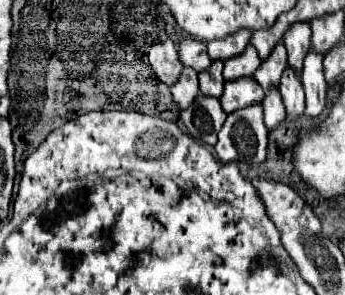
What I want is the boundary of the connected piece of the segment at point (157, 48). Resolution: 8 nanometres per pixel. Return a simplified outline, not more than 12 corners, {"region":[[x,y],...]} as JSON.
{"region":[[172,40],[154,44],[148,58],[156,78],[172,86],[184,66]]}

